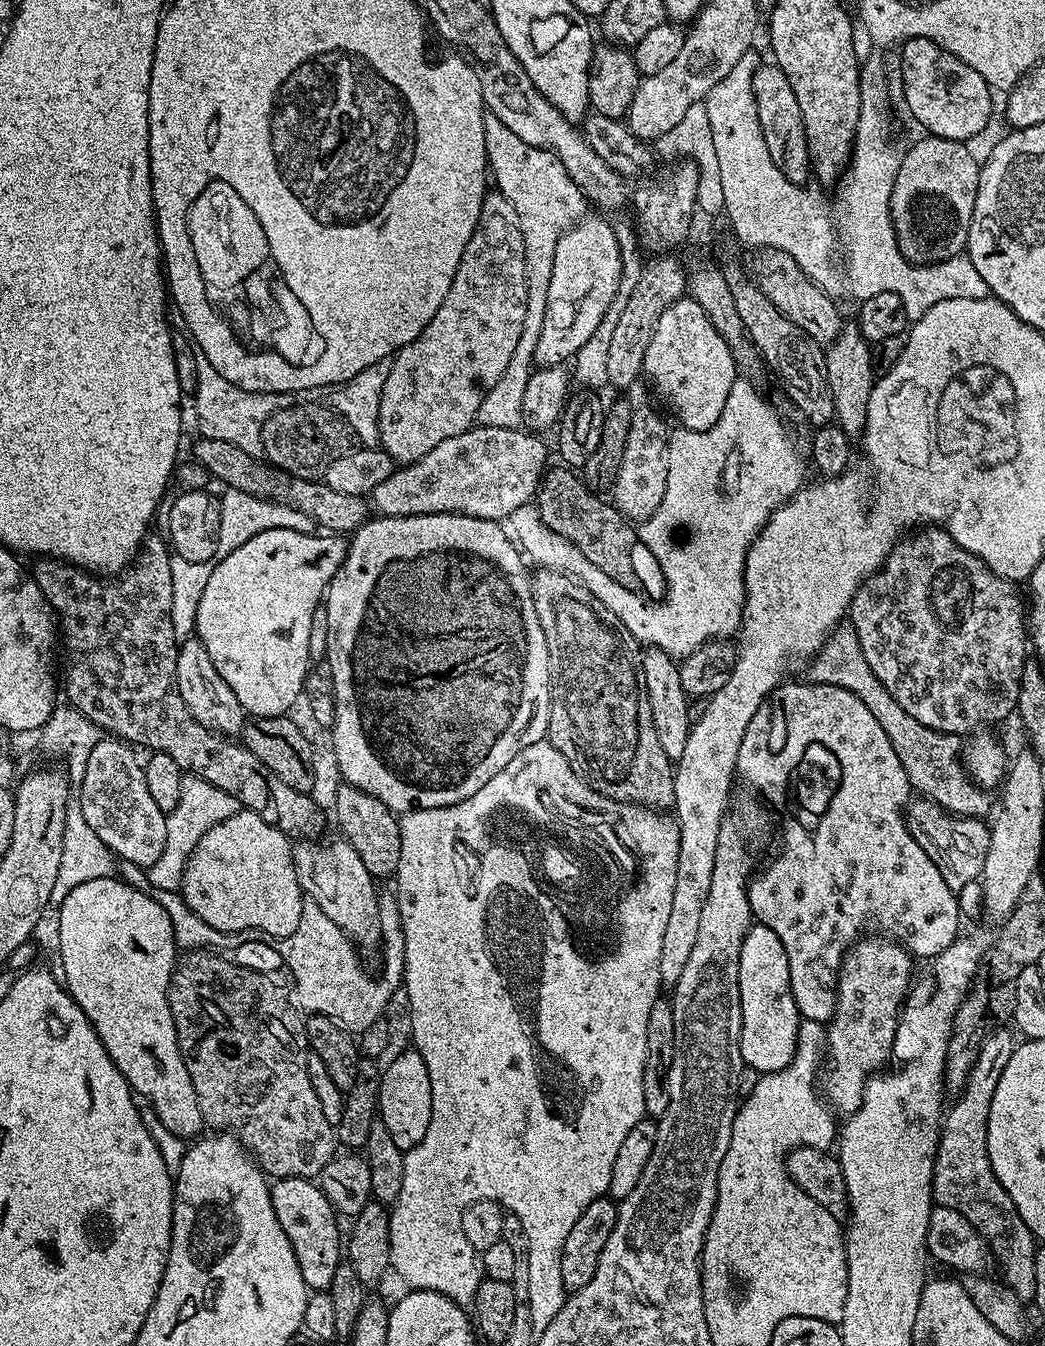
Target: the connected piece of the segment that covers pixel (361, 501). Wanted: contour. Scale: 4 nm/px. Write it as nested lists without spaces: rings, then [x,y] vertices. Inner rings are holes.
[[[206,436],[197,441],[191,454],[194,460],[209,471],[213,481],[221,480],[222,483],[228,484],[224,486],[229,489],[289,504],[294,510],[309,516],[321,529],[332,534],[351,534],[369,519],[370,504],[365,497],[341,494],[319,479],[303,480],[301,476],[291,477],[288,473],[269,466],[253,453],[242,450],[234,442],[226,442],[222,438]]]

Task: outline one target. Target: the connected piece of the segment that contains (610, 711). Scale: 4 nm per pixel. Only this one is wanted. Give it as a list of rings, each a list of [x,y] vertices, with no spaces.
[[[540,570],[532,576],[532,597],[534,598],[534,610],[538,610],[538,622],[542,622],[542,634],[546,634],[546,650],[548,651],[548,669],[552,675],[552,709],[548,719],[547,741],[553,744],[570,762],[572,769],[586,781],[595,792],[617,802],[638,804],[645,809],[668,810],[676,803],[674,794],[674,764],[666,758],[662,746],[658,746],[658,734],[654,734],[654,718],[650,714],[650,702],[644,689],[644,682],[638,667],[638,642],[626,630],[626,626],[612,612],[607,612],[586,590],[586,586],[580,581],[559,570]]]

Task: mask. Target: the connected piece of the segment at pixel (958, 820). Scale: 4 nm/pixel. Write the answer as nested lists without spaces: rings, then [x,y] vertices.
[[[916,798],[907,805],[904,822],[914,842],[918,842],[918,846],[926,850],[930,862],[938,866],[938,874],[946,878],[946,886],[950,886],[952,892],[960,893],[968,882],[981,879],[986,866],[986,854],[990,850],[992,833],[991,827],[983,819],[974,816],[956,816],[932,800]]]

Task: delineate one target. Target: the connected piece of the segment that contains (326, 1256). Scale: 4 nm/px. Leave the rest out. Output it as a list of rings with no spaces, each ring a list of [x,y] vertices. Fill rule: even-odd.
[[[302,1176],[277,1179],[271,1189],[274,1214],[278,1214],[278,1222],[282,1222],[282,1230],[286,1230],[290,1246],[294,1246],[294,1258],[298,1258],[302,1278],[309,1289],[327,1290],[334,1282],[334,1270],[338,1270],[342,1262],[342,1233],[336,1225],[336,1209],[326,1198],[319,1183]]]

